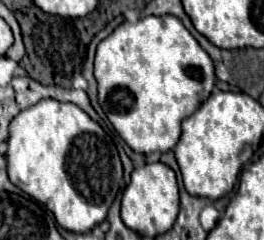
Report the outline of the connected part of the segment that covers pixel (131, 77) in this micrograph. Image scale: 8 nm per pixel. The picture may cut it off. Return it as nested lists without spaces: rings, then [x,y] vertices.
[[[143,17],[135,23],[125,21],[109,37],[105,37],[95,55],[95,79],[99,85],[99,105],[107,119],[121,135],[121,139],[135,153],[165,153],[175,147],[181,137],[181,123],[197,111],[197,107],[211,95],[215,85],[215,67],[209,55],[201,49],[197,39],[173,17]]]

